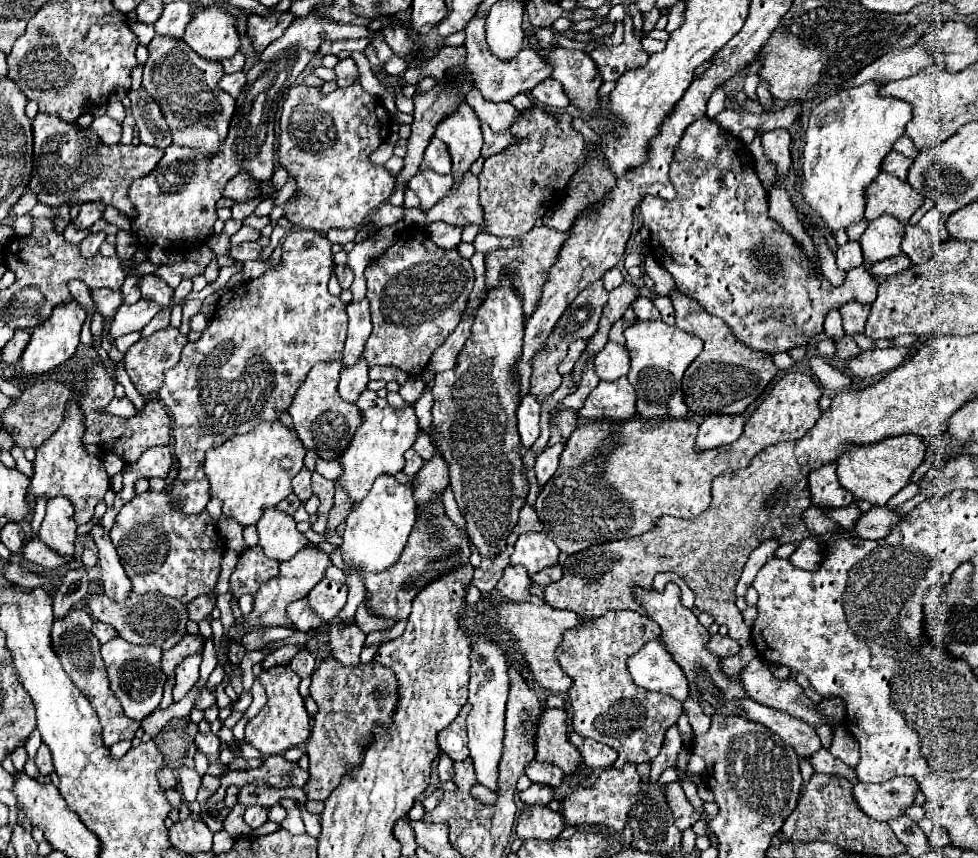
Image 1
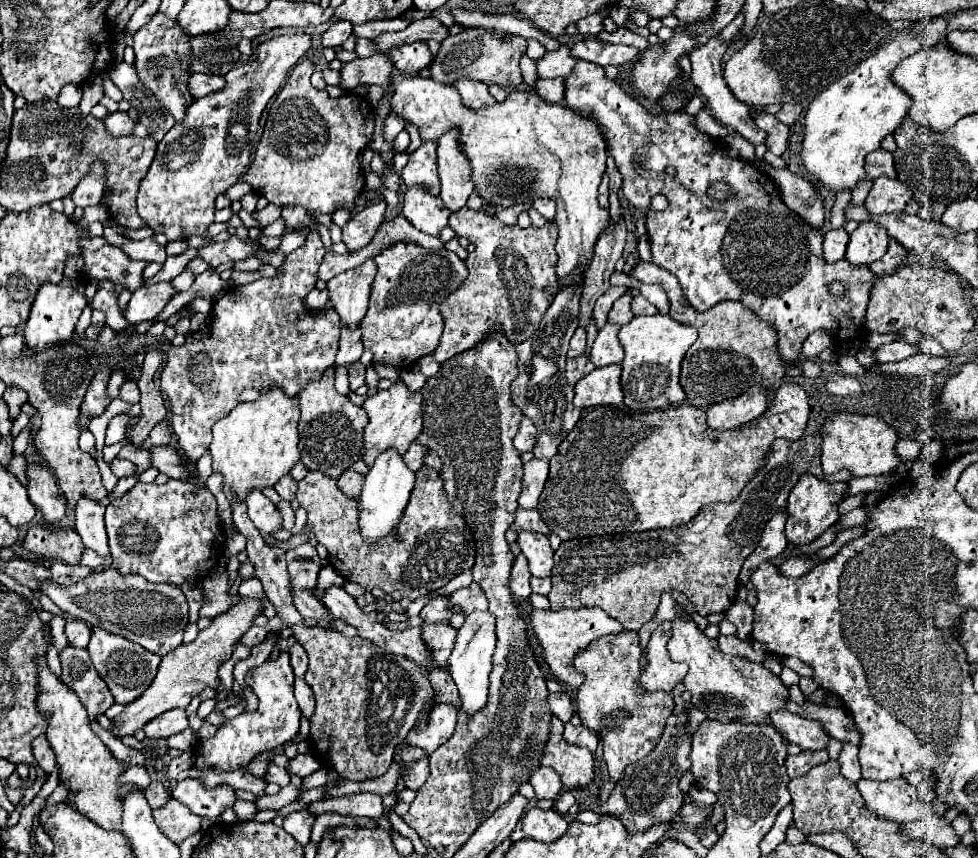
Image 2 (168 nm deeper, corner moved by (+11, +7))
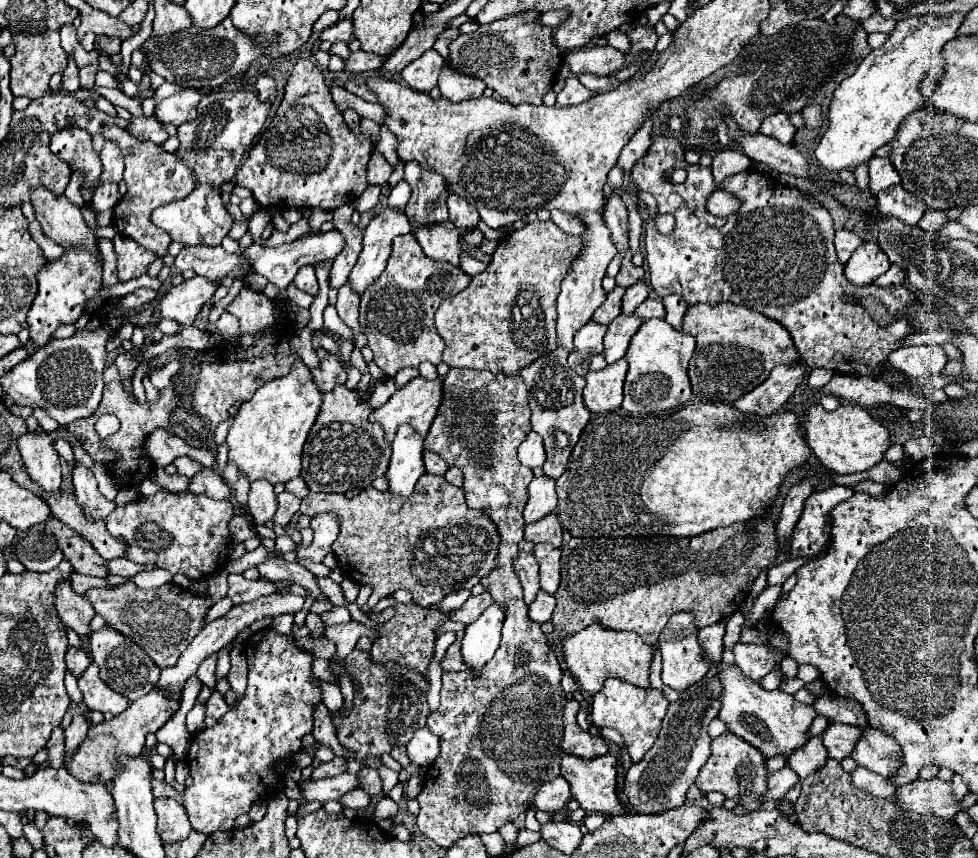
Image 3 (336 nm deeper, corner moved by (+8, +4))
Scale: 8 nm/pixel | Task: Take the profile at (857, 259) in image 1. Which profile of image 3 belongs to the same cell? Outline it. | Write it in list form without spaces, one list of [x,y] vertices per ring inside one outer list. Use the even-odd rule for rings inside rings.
[[[840,229],[836,231],[836,239],[834,239],[834,245],[836,245],[836,253],[838,253],[838,259],[840,263],[846,263],[852,255],[852,251],[862,243],[862,239],[854,233],[854,231],[848,231],[848,229]]]

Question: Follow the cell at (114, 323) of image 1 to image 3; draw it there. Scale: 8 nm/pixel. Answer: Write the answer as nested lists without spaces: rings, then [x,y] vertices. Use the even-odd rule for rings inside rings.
[[[192,277],[192,279],[186,279],[178,287],[170,287],[158,303],[160,317],[176,319],[182,327],[192,325],[198,311],[210,301],[210,297],[218,289],[218,285],[220,285],[220,281]]]

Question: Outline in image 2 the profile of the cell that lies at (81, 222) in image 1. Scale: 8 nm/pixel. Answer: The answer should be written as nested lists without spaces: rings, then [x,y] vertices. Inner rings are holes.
[[[101,160],[93,162],[91,172],[81,178],[81,182],[77,184],[77,190],[73,190],[73,202],[75,206],[91,206],[91,204],[99,204],[103,198],[103,190],[105,190],[105,166]]]

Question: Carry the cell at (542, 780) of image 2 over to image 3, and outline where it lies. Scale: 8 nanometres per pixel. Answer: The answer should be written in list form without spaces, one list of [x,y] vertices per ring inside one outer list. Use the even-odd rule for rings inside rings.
[[[556,777],[538,789],[538,793],[534,797],[534,807],[542,809],[542,811],[558,813],[566,807],[568,799],[570,799],[568,781],[564,777]]]

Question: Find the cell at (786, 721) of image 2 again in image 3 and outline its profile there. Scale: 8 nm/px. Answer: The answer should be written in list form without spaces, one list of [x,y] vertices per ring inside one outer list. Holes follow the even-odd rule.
[[[828,723],[828,727],[822,733],[822,741],[824,747],[828,749],[828,757],[838,761],[852,753],[858,739],[860,739],[860,729],[844,723]]]

